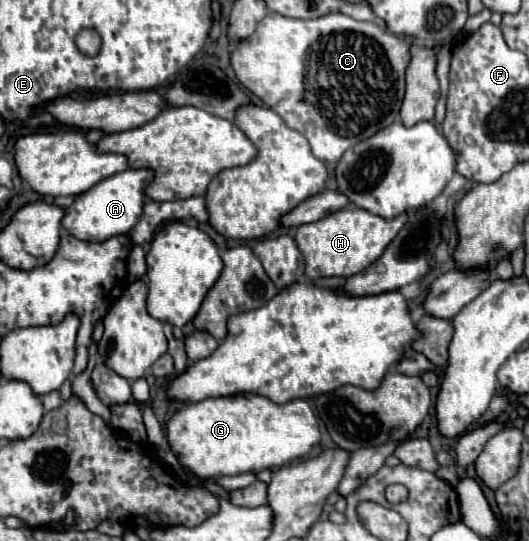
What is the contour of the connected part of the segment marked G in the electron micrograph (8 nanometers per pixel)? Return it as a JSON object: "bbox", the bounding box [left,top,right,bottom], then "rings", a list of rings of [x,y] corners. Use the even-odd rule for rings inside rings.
{"bbox":[168,395,320,479],"rings":[[[232,395],[182,405],[168,421],[168,443],[176,459],[199,479],[258,473],[302,459],[320,441],[318,419],[304,399],[276,405],[260,395]]]}

